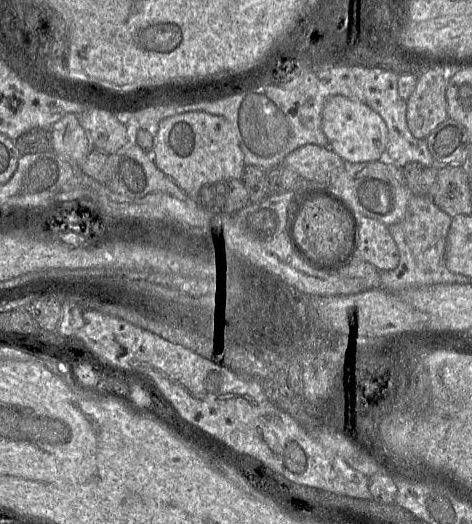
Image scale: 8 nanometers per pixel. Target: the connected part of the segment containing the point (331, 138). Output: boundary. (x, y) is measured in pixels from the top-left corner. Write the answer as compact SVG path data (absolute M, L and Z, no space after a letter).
M341 95L327 98L322 110L322 130L329 147L345 163L375 162L385 158L388 130L382 117L366 104Z

